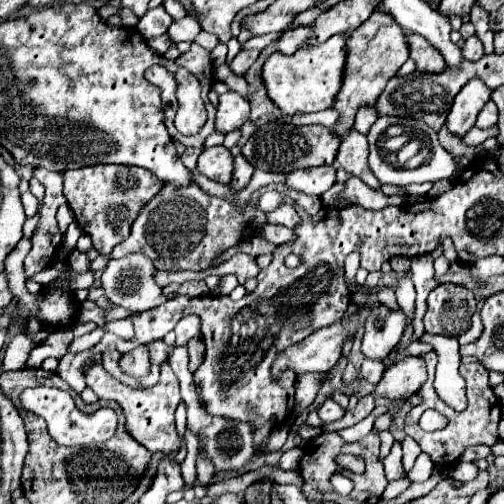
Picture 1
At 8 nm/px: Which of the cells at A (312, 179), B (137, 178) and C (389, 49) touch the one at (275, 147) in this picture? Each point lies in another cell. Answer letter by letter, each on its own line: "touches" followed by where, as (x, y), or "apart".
A: touches (309, 168)
B: apart
C: touches (335, 133)

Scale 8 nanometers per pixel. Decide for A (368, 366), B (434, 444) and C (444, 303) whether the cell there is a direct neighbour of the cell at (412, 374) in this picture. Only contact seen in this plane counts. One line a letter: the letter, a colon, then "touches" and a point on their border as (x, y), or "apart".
A: touches (381, 377)
B: touches (426, 371)
C: apart

